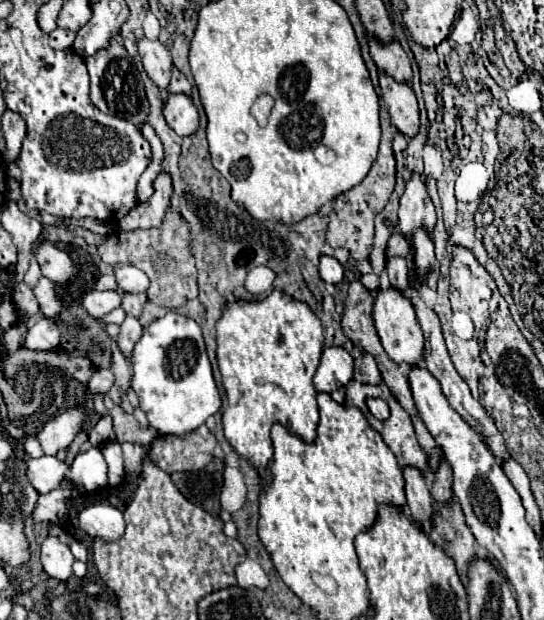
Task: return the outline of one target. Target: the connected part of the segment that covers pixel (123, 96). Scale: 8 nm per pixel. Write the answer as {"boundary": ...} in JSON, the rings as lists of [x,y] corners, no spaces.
{"boundary":[[[115,33],[115,37],[111,37],[111,45],[107,49],[99,49],[99,53],[95,53],[93,57],[87,57],[85,63],[87,63],[89,75],[91,75],[91,103],[107,115],[129,119],[141,127],[141,123],[147,119],[149,103],[145,97],[143,81],[135,67],[135,61],[125,51],[123,39],[119,37],[119,33]]]}

